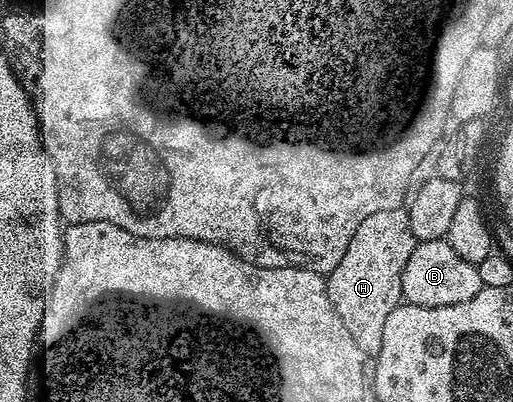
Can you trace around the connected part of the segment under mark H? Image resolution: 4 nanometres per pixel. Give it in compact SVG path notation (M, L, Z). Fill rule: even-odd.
M407 208L374 211L374 215L354 231L354 239L350 239L350 247L346 247L346 255L342 255L338 267L327 274L330 303L334 311L338 311L338 319L346 323L350 339L358 343L365 355L374 355L382 347L382 327L386 327L390 311L402 303L402 271L417 244L410 231Z

